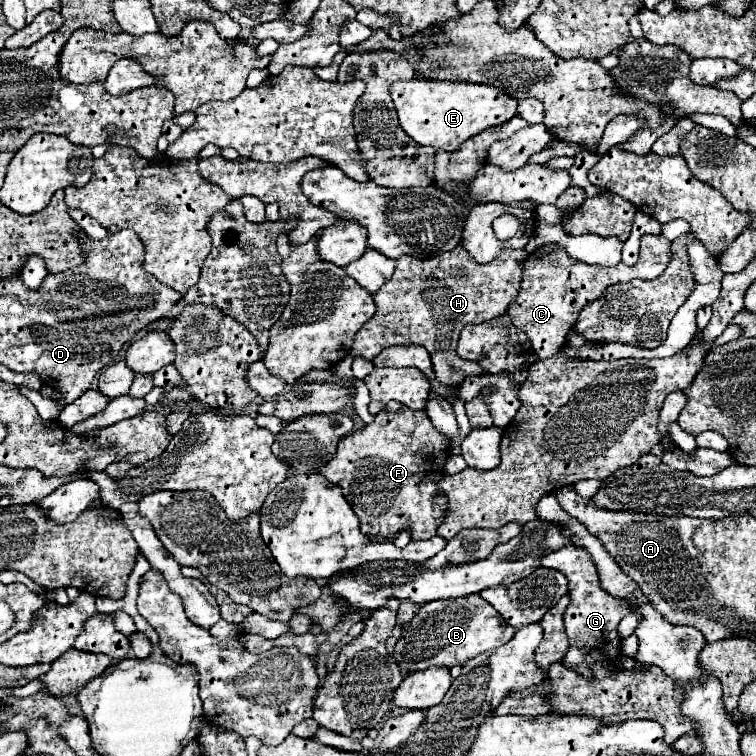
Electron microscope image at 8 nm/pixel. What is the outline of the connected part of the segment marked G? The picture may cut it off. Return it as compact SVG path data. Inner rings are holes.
M561 548L557 552L549 552L549 556L543 556L541 560L543 568L559 570L569 580L569 606L565 610L565 630L569 636L569 652L565 654L563 662L565 666L585 674L593 676L591 666L595 662L601 662L609 666L609 670L617 668L617 656L621 656L621 638L617 636L617 624L623 616L631 612L629 604L621 604L619 600L613 600L597 580L597 568L593 568L593 562L589 560L589 552L583 552L583 548Z

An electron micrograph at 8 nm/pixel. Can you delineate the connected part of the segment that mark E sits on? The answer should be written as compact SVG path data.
M413 78L407 82L393 82L391 98L399 112L401 128L421 146L433 146L435 150L453 152L471 136L503 124L517 114L517 102L505 96L497 88L485 84L465 82L427 82Z

